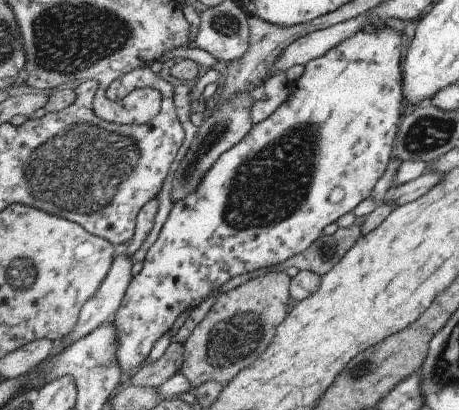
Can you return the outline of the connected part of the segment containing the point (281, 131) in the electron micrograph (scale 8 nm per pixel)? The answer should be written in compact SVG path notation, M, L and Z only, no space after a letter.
M375 26L372 32L366 32L364 29L361 29L355 32L355 34L348 36L345 40L338 42L321 56L308 60L303 65L301 76L288 84L288 97L285 98L272 114L261 122L251 125L249 132L229 150L220 154L217 160L211 164L210 168L202 174L196 189L191 194L181 198L180 201L175 201L172 204L167 218L159 230L157 239L147 250L142 260L141 270L129 281L119 306L111 319L118 338L116 359L124 378L140 367L149 354L153 342L165 330L171 328L175 318L188 306L199 302L210 291L215 290L223 282L234 276L245 274L245 272L255 272L258 268L265 268L265 266L271 266L271 264L279 264L279 262L283 262L283 260L303 252L305 248L319 237L324 226L335 222L345 212L351 212L361 200L365 200L365 198L370 196L375 183L381 178L385 168L387 168L387 162L391 158L390 154L393 148L394 136L404 113L402 94L400 92L400 52L403 43L401 36L400 32L387 26L380 29L377 29Z

